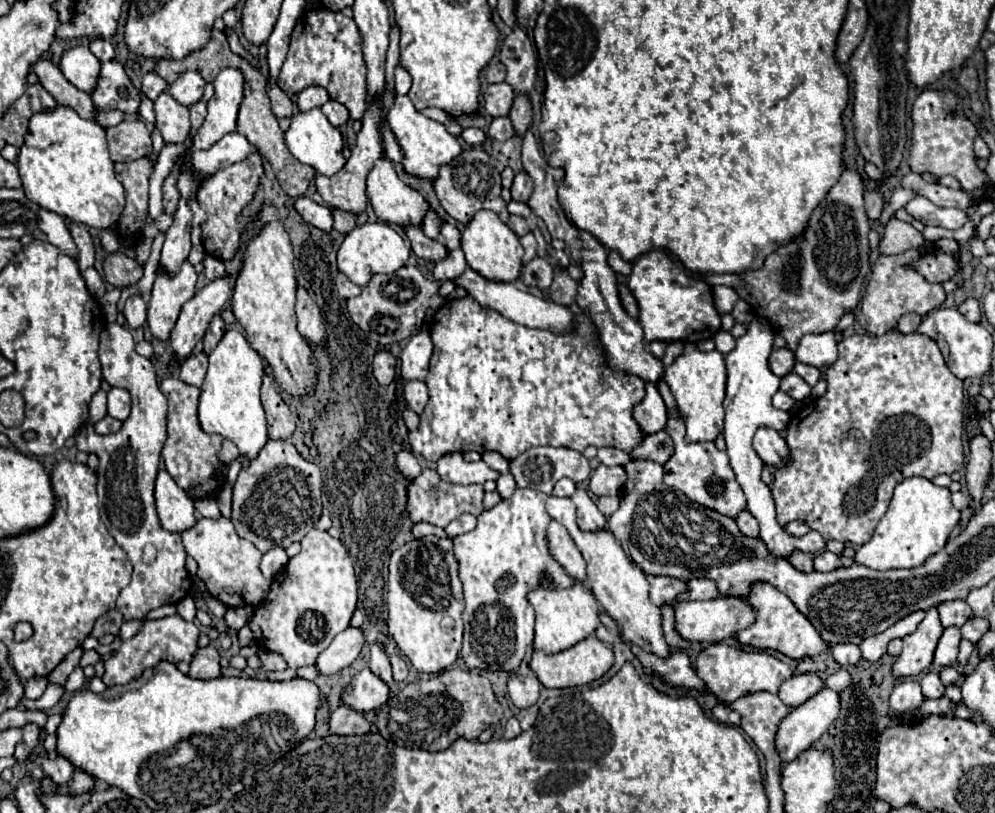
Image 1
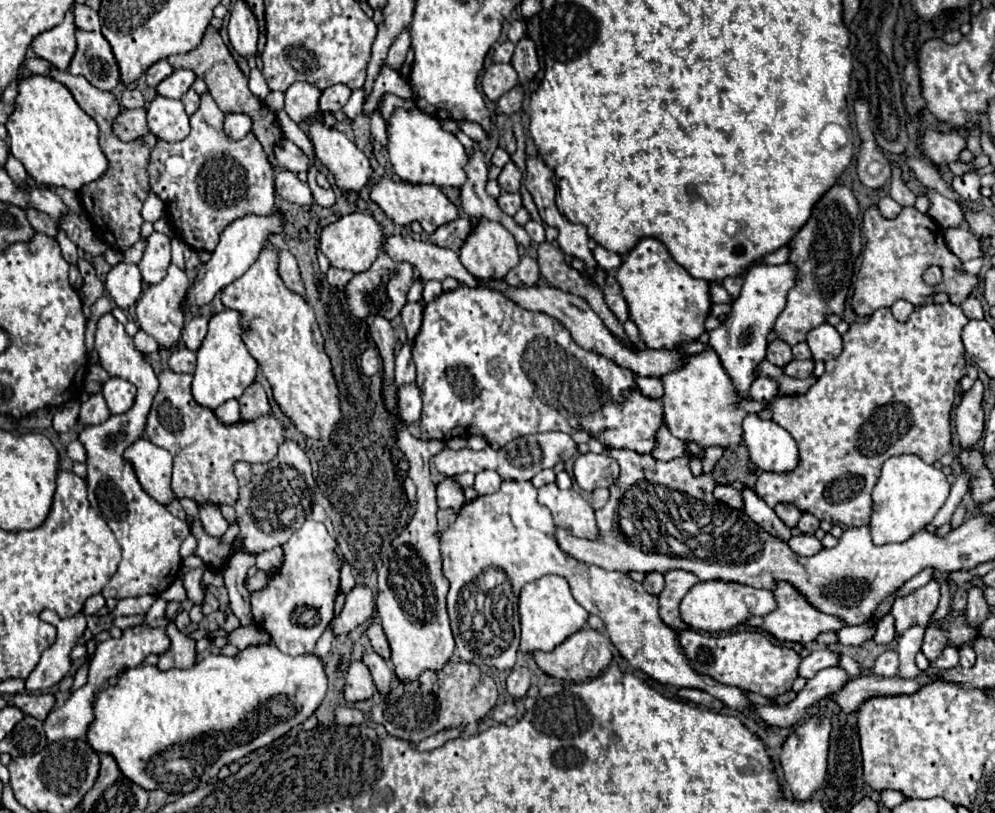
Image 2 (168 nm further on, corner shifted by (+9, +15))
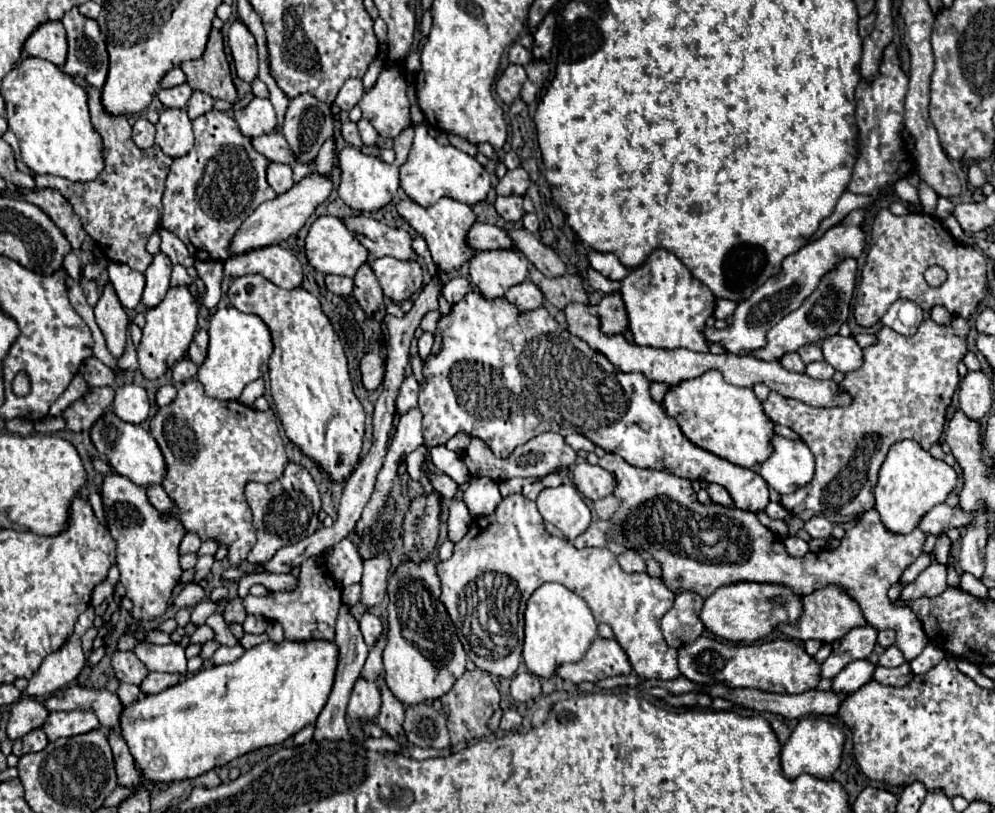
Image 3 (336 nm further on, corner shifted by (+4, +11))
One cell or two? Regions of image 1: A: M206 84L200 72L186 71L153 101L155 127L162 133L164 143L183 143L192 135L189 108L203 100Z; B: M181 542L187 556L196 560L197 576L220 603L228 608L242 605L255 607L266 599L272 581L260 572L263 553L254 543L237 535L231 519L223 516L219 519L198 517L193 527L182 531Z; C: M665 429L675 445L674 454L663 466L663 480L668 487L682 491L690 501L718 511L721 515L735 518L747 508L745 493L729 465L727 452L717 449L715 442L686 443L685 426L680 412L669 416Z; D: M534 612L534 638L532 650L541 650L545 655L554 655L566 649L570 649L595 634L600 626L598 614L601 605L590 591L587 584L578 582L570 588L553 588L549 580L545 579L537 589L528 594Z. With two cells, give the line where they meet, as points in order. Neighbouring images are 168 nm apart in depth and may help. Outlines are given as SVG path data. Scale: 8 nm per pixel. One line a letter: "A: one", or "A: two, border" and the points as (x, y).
A: two, border (167, 93), (171, 94), (188, 108)
B: one
C: one
D: one

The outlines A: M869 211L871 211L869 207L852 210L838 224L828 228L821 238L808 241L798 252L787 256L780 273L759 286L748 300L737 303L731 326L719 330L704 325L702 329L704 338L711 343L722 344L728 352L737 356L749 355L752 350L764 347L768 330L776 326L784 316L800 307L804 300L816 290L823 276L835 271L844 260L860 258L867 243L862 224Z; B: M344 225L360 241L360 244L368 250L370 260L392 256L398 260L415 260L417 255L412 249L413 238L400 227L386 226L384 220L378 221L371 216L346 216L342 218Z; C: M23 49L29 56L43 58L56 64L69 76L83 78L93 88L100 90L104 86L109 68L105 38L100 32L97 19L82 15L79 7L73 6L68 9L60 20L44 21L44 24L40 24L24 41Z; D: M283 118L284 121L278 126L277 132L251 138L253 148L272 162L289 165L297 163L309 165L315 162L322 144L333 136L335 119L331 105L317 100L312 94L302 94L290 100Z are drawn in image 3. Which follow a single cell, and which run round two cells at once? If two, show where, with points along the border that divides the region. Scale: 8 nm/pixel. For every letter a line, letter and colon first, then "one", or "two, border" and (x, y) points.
A: one
B: one
C: two, border (59, 20), (63, 26), (67, 42), (66, 56), (63, 64), (60, 66)
D: two, border (278, 129), (288, 144), (289, 153), (297, 162)

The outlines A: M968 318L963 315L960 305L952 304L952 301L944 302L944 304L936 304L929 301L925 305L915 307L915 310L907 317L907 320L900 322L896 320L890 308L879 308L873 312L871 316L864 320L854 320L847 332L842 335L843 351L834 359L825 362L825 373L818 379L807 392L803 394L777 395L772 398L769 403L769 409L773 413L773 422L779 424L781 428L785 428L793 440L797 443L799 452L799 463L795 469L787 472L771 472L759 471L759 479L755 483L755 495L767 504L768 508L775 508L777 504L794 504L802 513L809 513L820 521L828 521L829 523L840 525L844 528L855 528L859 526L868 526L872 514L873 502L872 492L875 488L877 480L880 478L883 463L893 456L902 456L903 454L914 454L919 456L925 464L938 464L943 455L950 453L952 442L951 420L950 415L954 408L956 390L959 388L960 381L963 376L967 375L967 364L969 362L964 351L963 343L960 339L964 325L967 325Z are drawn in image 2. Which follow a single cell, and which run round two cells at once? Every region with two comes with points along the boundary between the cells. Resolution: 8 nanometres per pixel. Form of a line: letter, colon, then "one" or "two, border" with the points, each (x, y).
A: one

